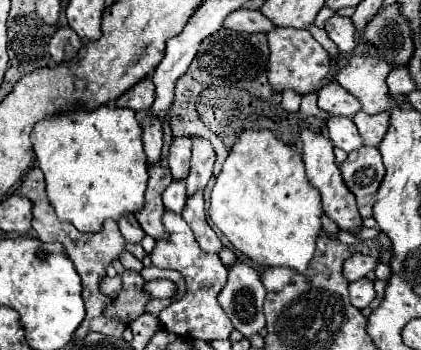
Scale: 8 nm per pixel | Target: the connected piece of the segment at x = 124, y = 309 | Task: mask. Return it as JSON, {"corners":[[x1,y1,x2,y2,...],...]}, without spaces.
{"corners":[[125,270,121,280,123,290,111,298,109,306,105,306,105,316,121,318,123,324,131,324,135,318,145,314,145,306,151,302,151,294,145,292,145,280,139,272]]}

